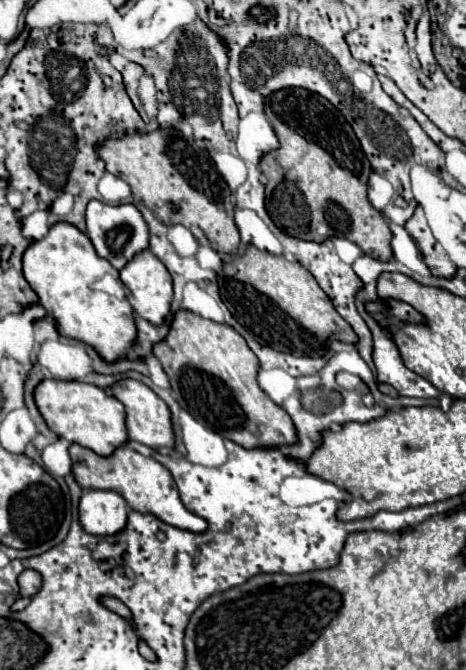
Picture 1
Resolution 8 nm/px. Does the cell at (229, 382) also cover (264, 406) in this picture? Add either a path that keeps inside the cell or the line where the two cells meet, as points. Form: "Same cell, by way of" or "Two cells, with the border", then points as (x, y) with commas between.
Same cell, by way of (247, 395)

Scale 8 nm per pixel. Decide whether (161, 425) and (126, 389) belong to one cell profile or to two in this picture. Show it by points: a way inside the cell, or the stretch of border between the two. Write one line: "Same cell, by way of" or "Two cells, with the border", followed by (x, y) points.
Same cell, by way of (148, 405)

